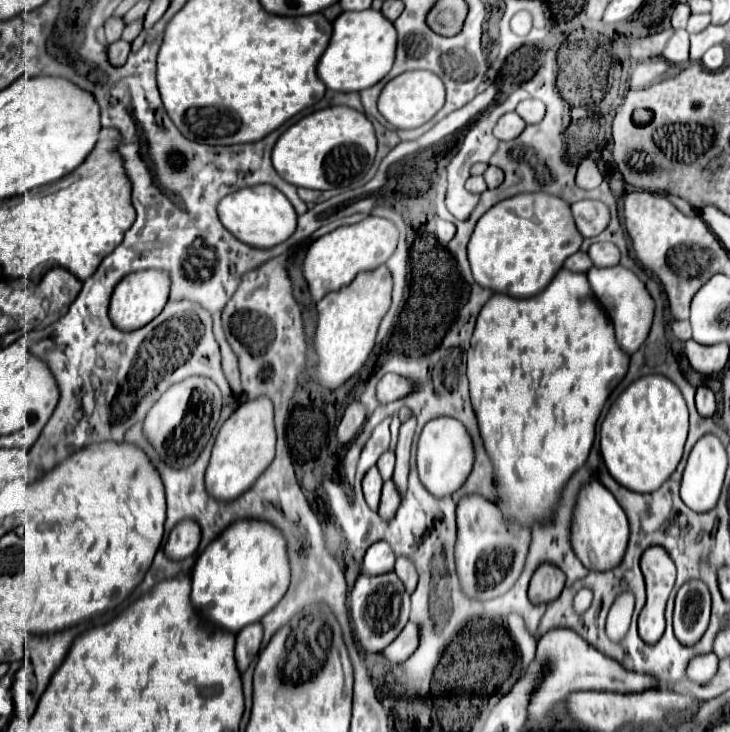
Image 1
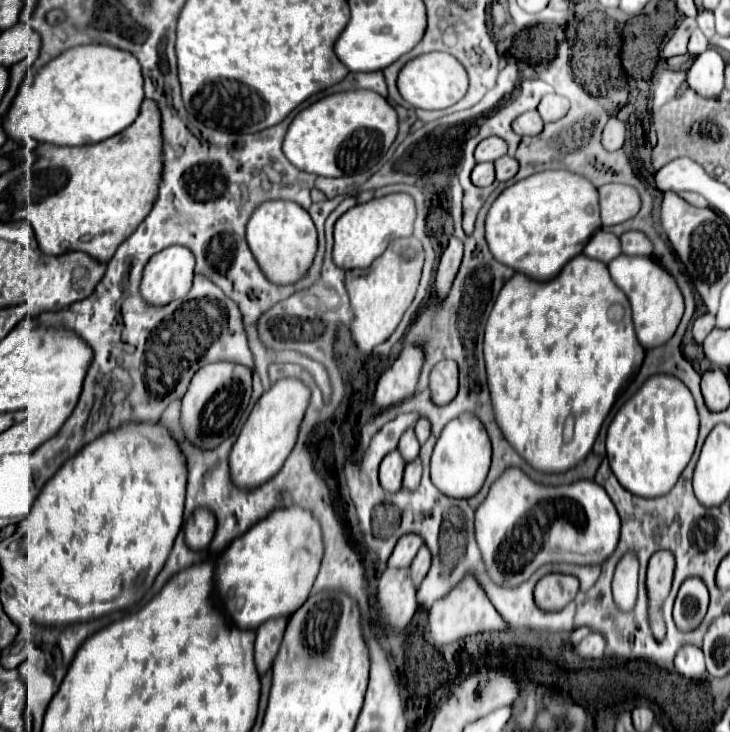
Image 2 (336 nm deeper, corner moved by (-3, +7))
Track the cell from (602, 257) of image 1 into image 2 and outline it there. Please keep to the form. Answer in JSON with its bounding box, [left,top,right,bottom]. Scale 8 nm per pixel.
[619,232,653,256]

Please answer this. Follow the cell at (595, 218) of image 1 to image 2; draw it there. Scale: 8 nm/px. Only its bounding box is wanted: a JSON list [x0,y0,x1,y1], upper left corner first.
[597,184,641,226]

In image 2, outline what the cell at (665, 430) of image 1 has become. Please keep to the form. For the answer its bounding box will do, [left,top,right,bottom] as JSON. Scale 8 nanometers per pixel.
[607,374,699,498]

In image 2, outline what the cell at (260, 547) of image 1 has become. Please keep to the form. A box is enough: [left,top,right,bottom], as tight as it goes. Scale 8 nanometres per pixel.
[215,506,321,630]

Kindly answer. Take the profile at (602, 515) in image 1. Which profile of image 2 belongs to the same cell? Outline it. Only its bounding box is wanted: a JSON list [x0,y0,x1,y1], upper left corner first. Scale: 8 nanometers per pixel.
[475,468,619,586]

